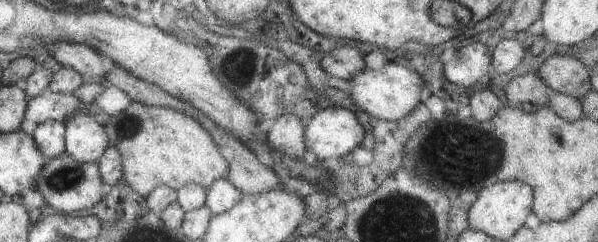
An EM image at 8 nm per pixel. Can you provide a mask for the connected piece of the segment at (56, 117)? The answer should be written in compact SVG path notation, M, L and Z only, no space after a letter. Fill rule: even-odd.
M46 88L34 98L27 99L23 118L35 124L45 120L64 122L68 117L79 112L82 105L72 93L57 93Z

